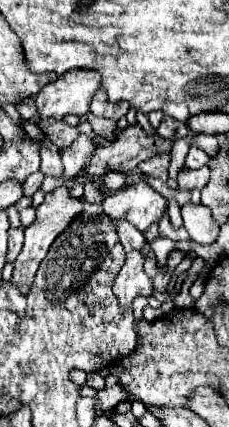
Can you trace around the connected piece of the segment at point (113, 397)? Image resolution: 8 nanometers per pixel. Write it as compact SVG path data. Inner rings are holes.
M109 374L105 378L105 390L97 392L99 394L99 400L103 402L103 410L109 410L109 408L115 408L119 402L123 402L125 398L125 390L121 390L123 386L119 384L119 378Z

